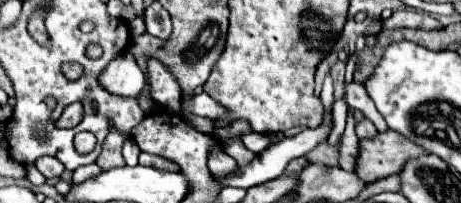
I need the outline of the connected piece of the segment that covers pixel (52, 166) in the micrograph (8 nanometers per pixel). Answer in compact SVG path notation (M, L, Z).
M52 156L38 158L38 160L34 162L34 166L36 166L46 178L56 178L56 176L60 176L60 174L64 172L64 164Z

